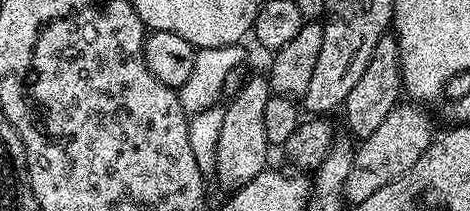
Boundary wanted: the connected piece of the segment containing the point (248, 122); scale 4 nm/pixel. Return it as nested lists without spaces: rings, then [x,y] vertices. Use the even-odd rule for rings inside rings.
[[[251,76],[239,88],[239,93],[223,108],[221,122],[221,138],[217,142],[215,151],[216,173],[222,180],[238,186],[248,184],[257,174],[261,174],[267,167],[267,151],[269,145],[265,138],[265,102],[272,96],[268,77]]]

